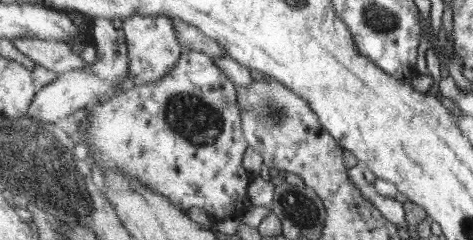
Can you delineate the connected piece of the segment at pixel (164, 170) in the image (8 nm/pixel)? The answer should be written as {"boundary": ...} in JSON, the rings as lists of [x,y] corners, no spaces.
{"boundary":[[[195,50],[184,53],[182,59],[178,59],[177,67],[161,82],[129,87],[124,93],[118,93],[117,97],[109,96],[108,101],[101,105],[94,103],[86,108],[92,108],[88,133],[84,137],[80,135],[84,123],[84,114],[80,111],[73,114],[74,132],[70,138],[78,146],[85,145],[87,156],[94,156],[96,166],[102,168],[102,171],[118,168],[142,180],[158,194],[165,195],[183,211],[190,207],[202,207],[219,221],[241,216],[251,206],[247,190],[250,173],[246,167],[242,167],[242,155],[244,149],[249,148],[249,142],[244,139],[237,88],[208,55]]]}

